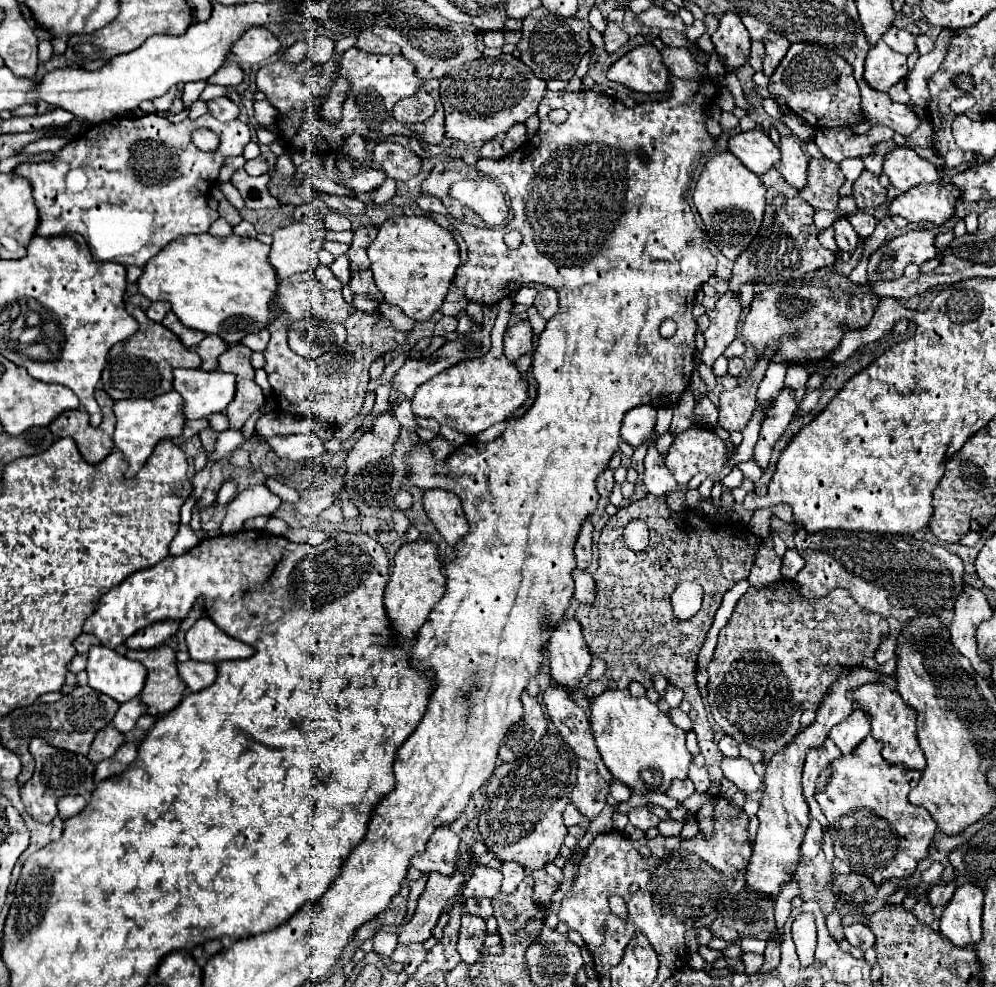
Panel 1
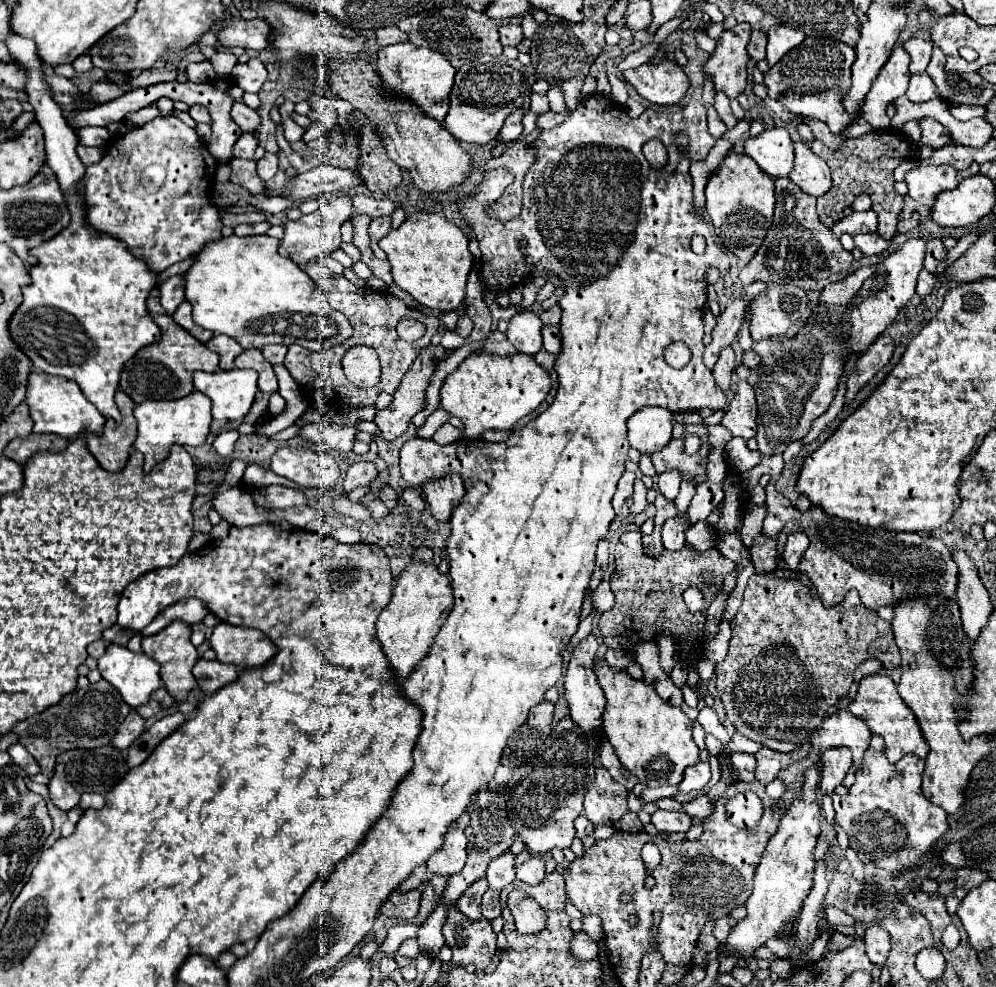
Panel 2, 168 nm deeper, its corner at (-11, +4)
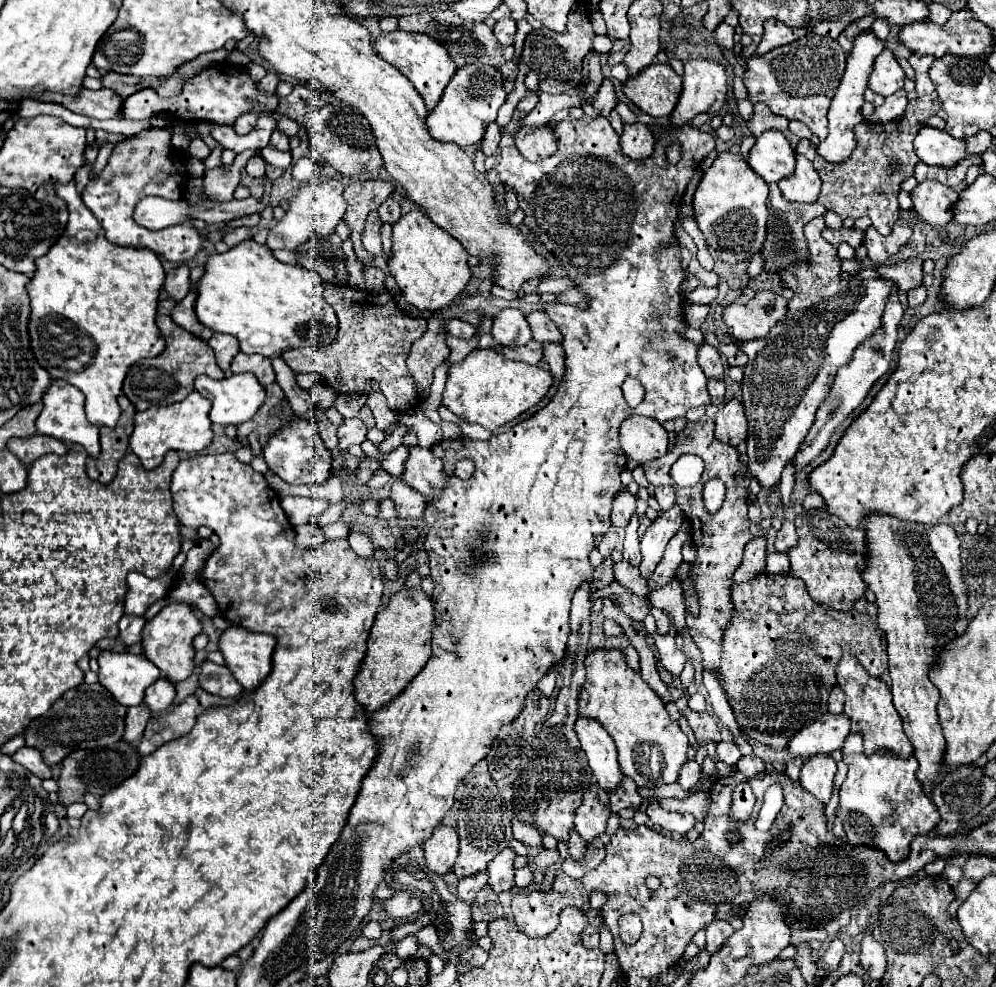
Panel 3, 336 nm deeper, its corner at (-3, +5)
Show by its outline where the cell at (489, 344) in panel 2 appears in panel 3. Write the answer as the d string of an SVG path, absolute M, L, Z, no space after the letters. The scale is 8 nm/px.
M530 341L528 345L522 345L522 347L496 345L494 349L498 353L502 353L504 357L508 357L508 359L518 359L518 361L532 363L532 365L536 365L542 359L542 343L538 343L538 341Z

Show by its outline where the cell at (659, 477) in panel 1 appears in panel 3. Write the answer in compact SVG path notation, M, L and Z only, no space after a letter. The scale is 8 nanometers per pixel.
M658 485L658 487L654 489L654 497L656 497L656 501L658 501L658 505L660 505L662 511L670 509L670 507L676 503L674 489L672 489L670 485Z

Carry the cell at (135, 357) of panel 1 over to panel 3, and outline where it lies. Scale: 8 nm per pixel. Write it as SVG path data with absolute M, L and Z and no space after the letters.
M158 315L156 323L160 333L166 337L166 349L158 357L136 361L130 367L122 385L122 393L132 401L136 411L146 411L148 407L154 407L154 405L170 405L170 403L182 401L186 395L194 391L194 379L202 373L212 379L224 377L222 369L216 365L214 351L208 347L206 341L178 327L168 315Z

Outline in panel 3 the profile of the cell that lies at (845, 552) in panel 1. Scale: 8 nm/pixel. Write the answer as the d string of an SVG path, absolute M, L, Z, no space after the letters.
M810 509L796 517L798 545L788 553L790 575L802 579L810 597L830 609L846 611L852 603L866 593L862 571L868 561L866 529L848 527L840 517L826 513L824 509Z

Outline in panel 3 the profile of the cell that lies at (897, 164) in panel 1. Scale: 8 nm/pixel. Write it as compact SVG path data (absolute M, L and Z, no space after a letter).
M922 181L914 187L912 203L914 211L930 225L946 225L952 219L952 205L958 199L958 193L952 187L946 187L938 181Z

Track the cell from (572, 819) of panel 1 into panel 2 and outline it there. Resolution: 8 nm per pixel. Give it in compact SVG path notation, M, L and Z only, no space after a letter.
M578 816L576 818L576 838L586 838L586 836L592 836L592 832L594 832L594 824L588 820L588 818L584 818L584 816Z

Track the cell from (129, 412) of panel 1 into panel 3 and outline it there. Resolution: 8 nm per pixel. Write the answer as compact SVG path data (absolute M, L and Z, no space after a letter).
M192 391L184 401L172 403L166 407L150 407L142 413L134 415L134 431L130 437L130 449L140 457L144 469L154 469L164 461L164 455L170 449L186 451L186 453L198 453L212 441L212 429L210 429L210 401L202 397L198 391Z

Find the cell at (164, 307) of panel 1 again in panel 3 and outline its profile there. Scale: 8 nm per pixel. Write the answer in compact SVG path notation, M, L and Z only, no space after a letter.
M180 265L180 267L172 269L166 275L164 289L166 289L166 293L172 301L176 301L176 303L182 301L186 297L186 293L190 291L190 271L188 271L188 267Z

